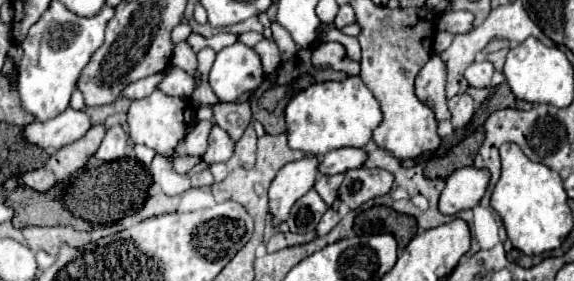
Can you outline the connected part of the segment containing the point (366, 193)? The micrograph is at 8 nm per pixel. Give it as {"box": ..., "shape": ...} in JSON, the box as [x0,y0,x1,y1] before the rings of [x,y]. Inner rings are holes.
{"box":[339,168,393,208],"shape":[[[355,168],[345,172],[345,180],[341,184],[339,196],[345,208],[359,208],[363,202],[383,196],[393,186],[393,174],[381,168]]]}

